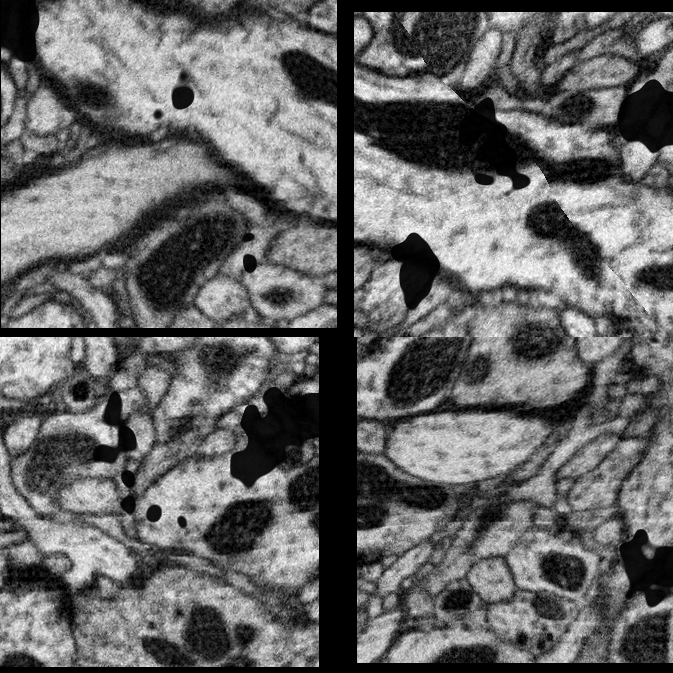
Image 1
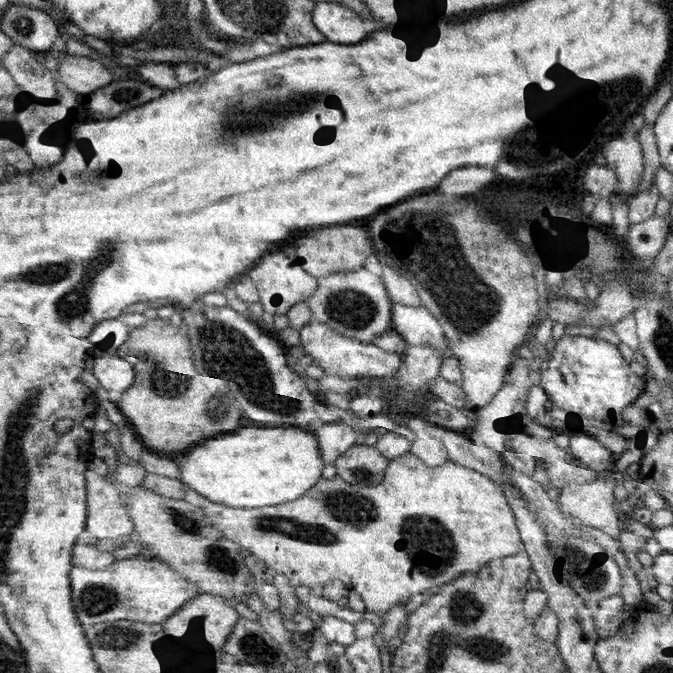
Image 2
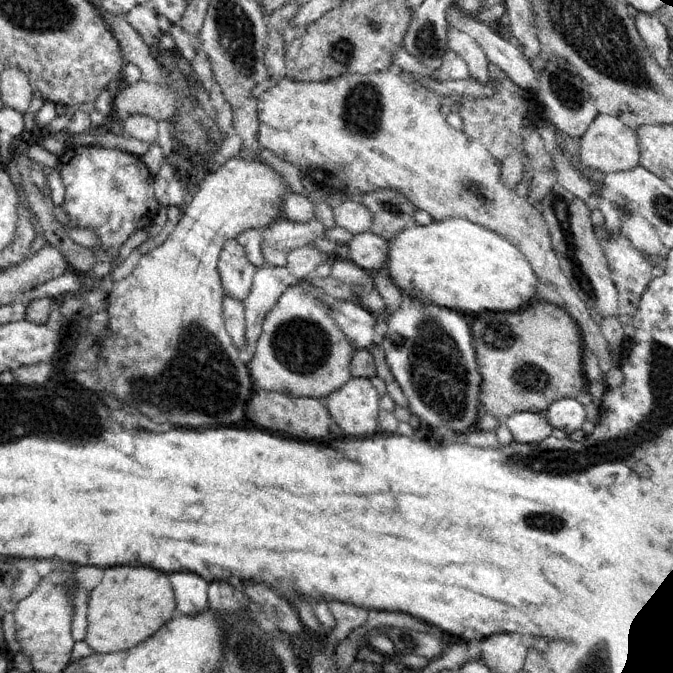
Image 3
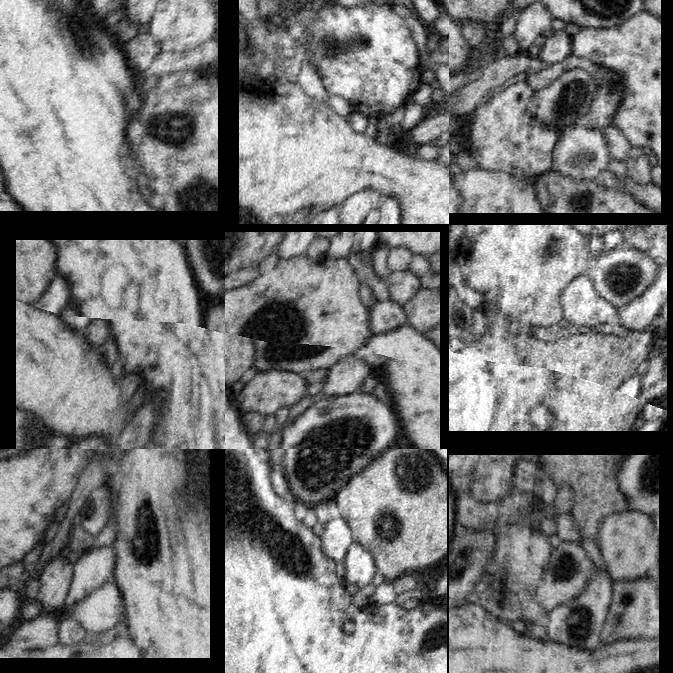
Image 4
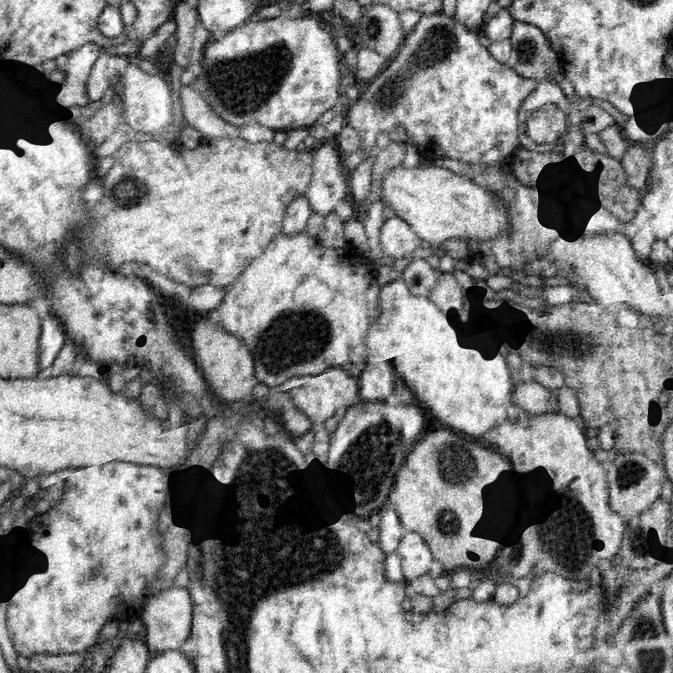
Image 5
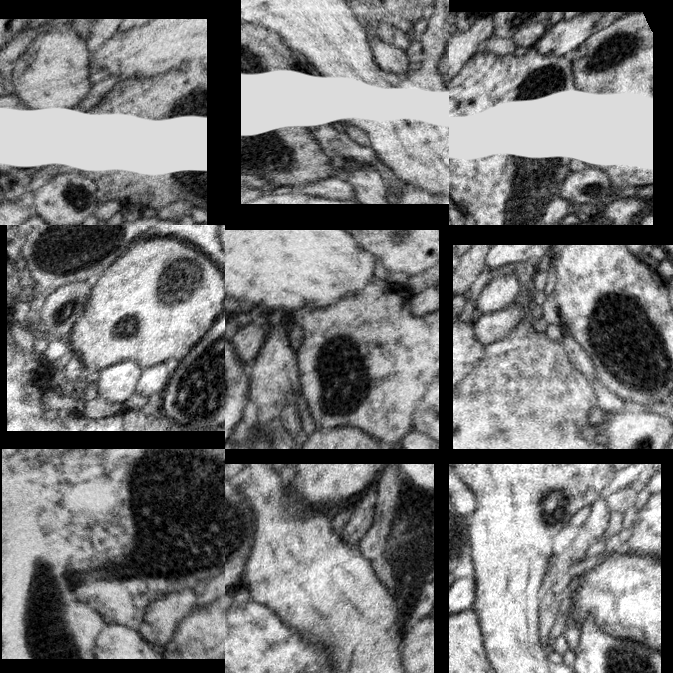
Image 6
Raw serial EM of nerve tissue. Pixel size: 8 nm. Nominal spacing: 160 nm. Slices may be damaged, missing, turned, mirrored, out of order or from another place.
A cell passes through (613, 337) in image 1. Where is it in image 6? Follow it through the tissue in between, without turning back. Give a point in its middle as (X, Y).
(117, 380)

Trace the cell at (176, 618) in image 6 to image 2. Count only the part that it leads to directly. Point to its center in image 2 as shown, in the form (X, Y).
(33, 75)

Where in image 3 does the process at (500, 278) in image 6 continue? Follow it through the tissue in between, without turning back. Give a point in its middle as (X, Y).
(235, 273)

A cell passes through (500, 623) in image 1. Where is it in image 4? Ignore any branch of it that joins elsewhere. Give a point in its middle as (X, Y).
(636, 610)

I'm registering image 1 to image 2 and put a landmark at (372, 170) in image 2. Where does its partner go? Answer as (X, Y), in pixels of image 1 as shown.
(281, 152)

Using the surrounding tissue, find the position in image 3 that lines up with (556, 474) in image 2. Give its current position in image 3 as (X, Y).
(206, 128)

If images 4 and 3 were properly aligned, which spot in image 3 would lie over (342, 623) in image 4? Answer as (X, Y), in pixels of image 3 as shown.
(603, 454)

